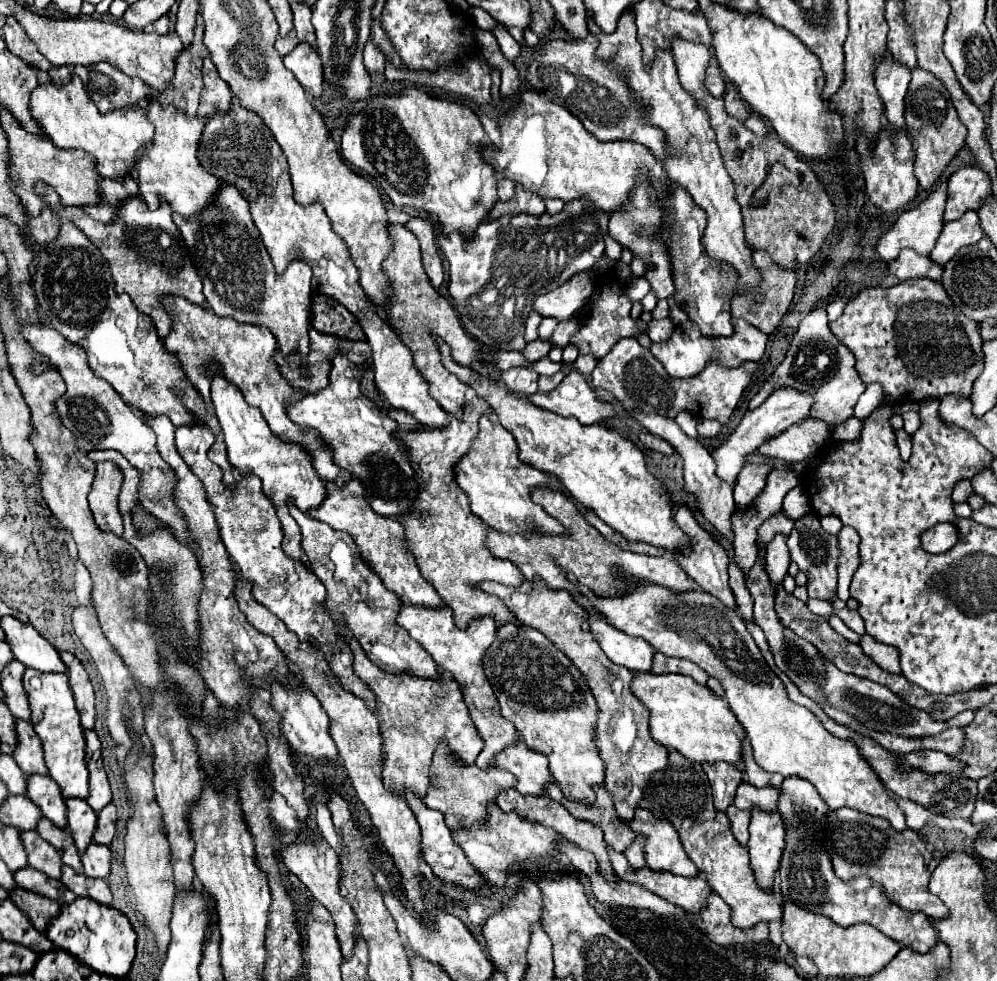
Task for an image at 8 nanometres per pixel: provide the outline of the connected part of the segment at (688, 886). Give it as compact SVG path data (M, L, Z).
M608 848L612 868L618 874L620 880L626 880L630 884L638 884L656 896L666 898L668 902L682 906L686 912L700 914L706 908L706 900L712 894L710 884L704 878L684 878L684 876L670 876L666 872L650 872L650 868L632 868L624 854L614 852Z

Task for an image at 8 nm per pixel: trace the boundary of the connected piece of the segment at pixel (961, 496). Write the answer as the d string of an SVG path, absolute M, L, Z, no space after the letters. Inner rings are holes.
M962 480L962 482L958 482L958 484L954 486L952 500L956 504L958 504L958 502L966 502L972 492L974 492L974 490L972 490L970 480Z

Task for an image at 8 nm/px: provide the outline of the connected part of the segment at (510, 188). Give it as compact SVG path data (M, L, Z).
M502 178L502 180L498 180L498 196L500 196L500 200L510 200L512 196L514 196L514 182L512 180L508 180L508 178Z

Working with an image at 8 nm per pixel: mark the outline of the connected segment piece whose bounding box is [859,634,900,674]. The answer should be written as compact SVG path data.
M864 634L861 637L859 645L864 653L876 662L882 670L886 672L896 672L900 674L900 664L898 664L898 650L894 646L884 646L876 642L870 635Z

